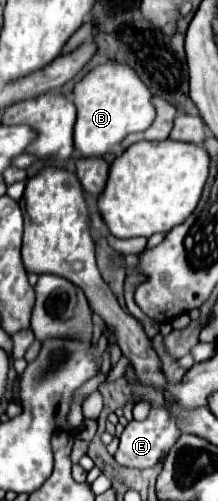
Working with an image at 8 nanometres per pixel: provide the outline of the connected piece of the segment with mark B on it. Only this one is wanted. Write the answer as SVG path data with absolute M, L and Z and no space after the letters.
M97 65L75 87L73 103L77 107L75 149L83 157L103 157L113 145L119 145L129 133L145 131L155 119L151 91L129 65Z

